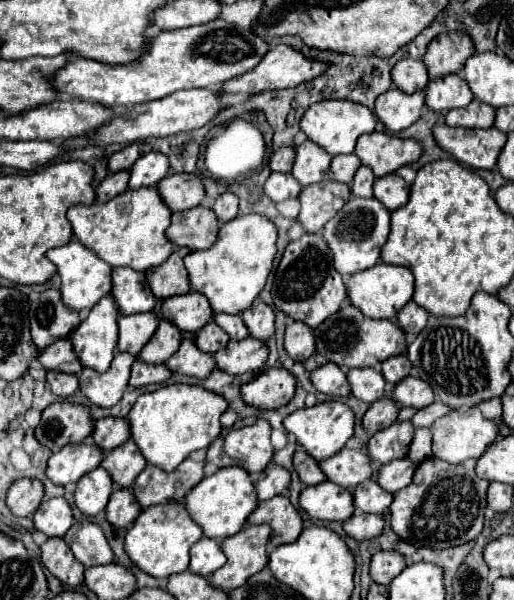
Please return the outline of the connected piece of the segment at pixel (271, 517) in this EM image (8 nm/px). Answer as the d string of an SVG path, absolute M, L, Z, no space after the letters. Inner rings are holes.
M278 495L268 501L260 501L250 513L248 523L264 523L272 527L270 545L278 547L282 543L292 543L302 531L302 519L298 511L290 505L286 495Z

